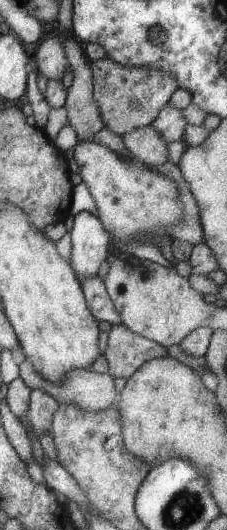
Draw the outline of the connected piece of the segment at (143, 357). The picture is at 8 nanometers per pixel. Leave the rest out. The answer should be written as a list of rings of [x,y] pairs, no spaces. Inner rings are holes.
[[[123,324],[112,326],[108,338],[104,355],[109,362],[110,376],[115,379],[128,378],[150,359],[168,355],[165,345],[139,335]]]

